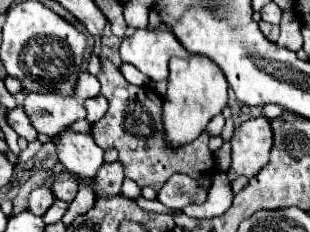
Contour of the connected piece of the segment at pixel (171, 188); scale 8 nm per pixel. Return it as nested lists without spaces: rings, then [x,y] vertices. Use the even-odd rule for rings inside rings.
[[[176,173],[158,191],[158,201],[170,209],[183,209],[191,203],[203,203],[207,199],[207,195],[208,192],[202,187],[198,187],[198,183],[192,177],[184,175],[184,173]]]

